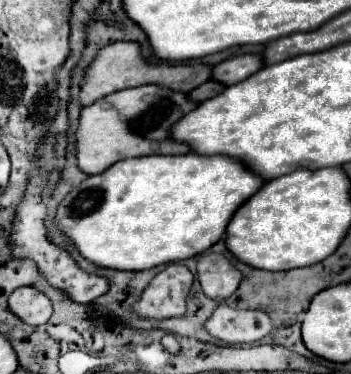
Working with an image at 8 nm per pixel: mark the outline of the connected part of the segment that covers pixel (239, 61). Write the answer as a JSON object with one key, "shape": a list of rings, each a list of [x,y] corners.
{"shape":[[[244,54],[234,56],[230,60],[224,60],[212,68],[212,80],[224,86],[238,84],[258,72],[262,68],[262,56],[260,54]]]}

